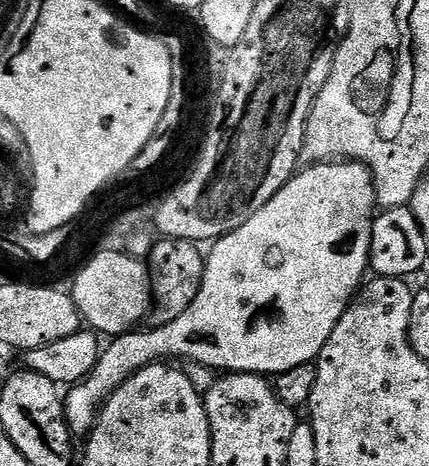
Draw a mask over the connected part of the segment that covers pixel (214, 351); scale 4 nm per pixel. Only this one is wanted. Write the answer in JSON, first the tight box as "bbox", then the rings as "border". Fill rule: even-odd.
{"bbox":[63,161,378,437],"border":[[[325,161],[312,163],[308,165],[305,171],[304,168],[297,170],[296,174],[288,180],[288,184],[274,197],[270,197],[270,201],[266,201],[266,205],[262,205],[262,209],[258,209],[258,213],[254,213],[254,217],[250,217],[250,221],[246,221],[246,225],[238,225],[238,229],[234,229],[229,235],[223,235],[221,239],[217,239],[211,244],[212,252],[207,252],[204,261],[204,276],[202,277],[202,285],[198,289],[198,297],[194,297],[190,309],[186,309],[186,313],[182,313],[182,317],[178,317],[169,323],[149,326],[149,331],[133,329],[127,331],[125,335],[115,336],[109,342],[112,344],[109,347],[107,344],[101,350],[94,369],[90,369],[87,377],[81,379],[78,383],[71,384],[67,388],[68,395],[66,391],[63,400],[64,420],[68,422],[69,431],[76,437],[87,436],[95,425],[96,419],[100,416],[100,409],[106,400],[130,376],[135,375],[137,371],[141,371],[143,367],[149,367],[151,363],[189,359],[186,360],[189,364],[200,364],[203,367],[211,368],[216,373],[243,373],[245,375],[263,375],[265,377],[275,377],[281,375],[286,369],[294,369],[303,363],[312,363],[326,345],[326,341],[330,341],[330,333],[334,333],[334,325],[338,325],[342,313],[346,313],[346,309],[350,306],[352,300],[356,298],[357,291],[360,290],[366,276],[369,274],[368,254],[372,244],[372,221],[377,211],[378,204],[376,202],[376,190],[372,184],[372,173],[364,164],[355,161]]]}

